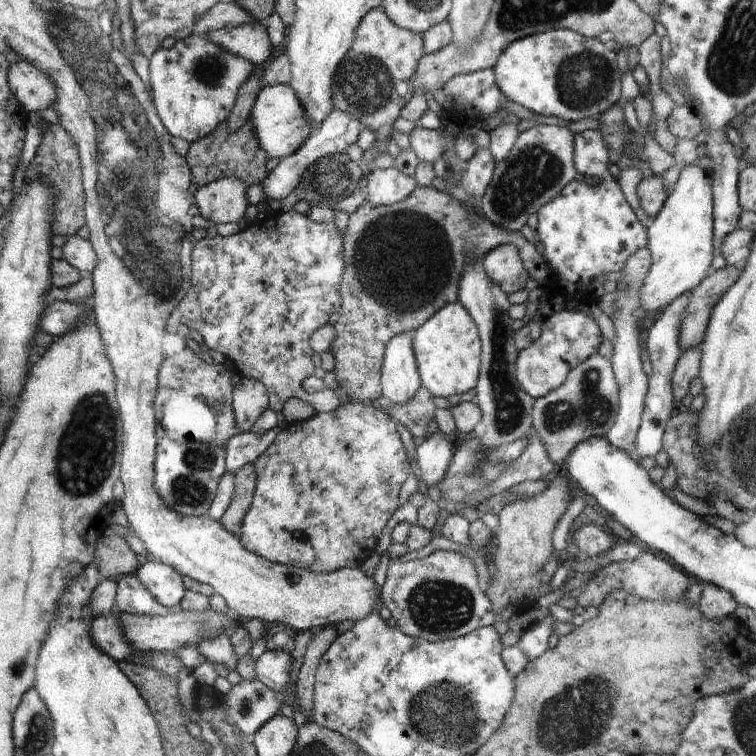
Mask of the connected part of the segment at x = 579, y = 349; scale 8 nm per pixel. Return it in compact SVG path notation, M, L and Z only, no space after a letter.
M580 306L552 312L548 318L544 318L540 336L529 348L518 352L515 376L520 388L531 398L543 398L548 392L562 386L570 370L598 354L604 339L598 322Z

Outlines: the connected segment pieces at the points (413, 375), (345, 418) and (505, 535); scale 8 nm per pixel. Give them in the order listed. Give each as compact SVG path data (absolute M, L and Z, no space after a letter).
M413 331L398 334L385 347L380 378L383 404L406 404L422 386L412 338Z
M355 400L340 404L332 412L318 412L308 420L288 423L257 461L257 482L252 504L242 520L242 533L239 537L242 545L249 552L266 558L269 562L299 565L311 569L312 572L335 572L345 567L360 568L361 564L374 553L380 532L399 508L399 492L410 472L409 459L396 428L397 423L386 413L382 404Z
M555 473L548 479L544 492L506 504L497 515L499 530L493 537L493 562L497 572L490 578L485 592L492 610L498 615L511 603L536 594L538 598L552 592L550 582L558 566L552 546L552 532L570 504L570 491L565 477Z

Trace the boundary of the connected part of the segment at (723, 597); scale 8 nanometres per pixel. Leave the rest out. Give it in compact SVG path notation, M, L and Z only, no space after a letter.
M702 582L702 595L698 603L704 618L716 620L722 616L730 616L736 610L736 600L722 588L714 584Z

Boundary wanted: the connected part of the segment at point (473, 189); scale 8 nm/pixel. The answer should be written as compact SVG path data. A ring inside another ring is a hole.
M480 149L470 161L466 162L460 184L466 188L468 194L480 199L491 184L494 168L495 162L490 150Z

